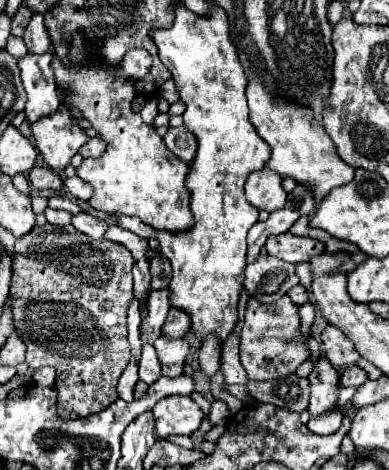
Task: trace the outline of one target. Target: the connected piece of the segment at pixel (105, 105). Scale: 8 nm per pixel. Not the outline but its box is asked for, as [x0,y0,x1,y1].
[54,35,194,231]

